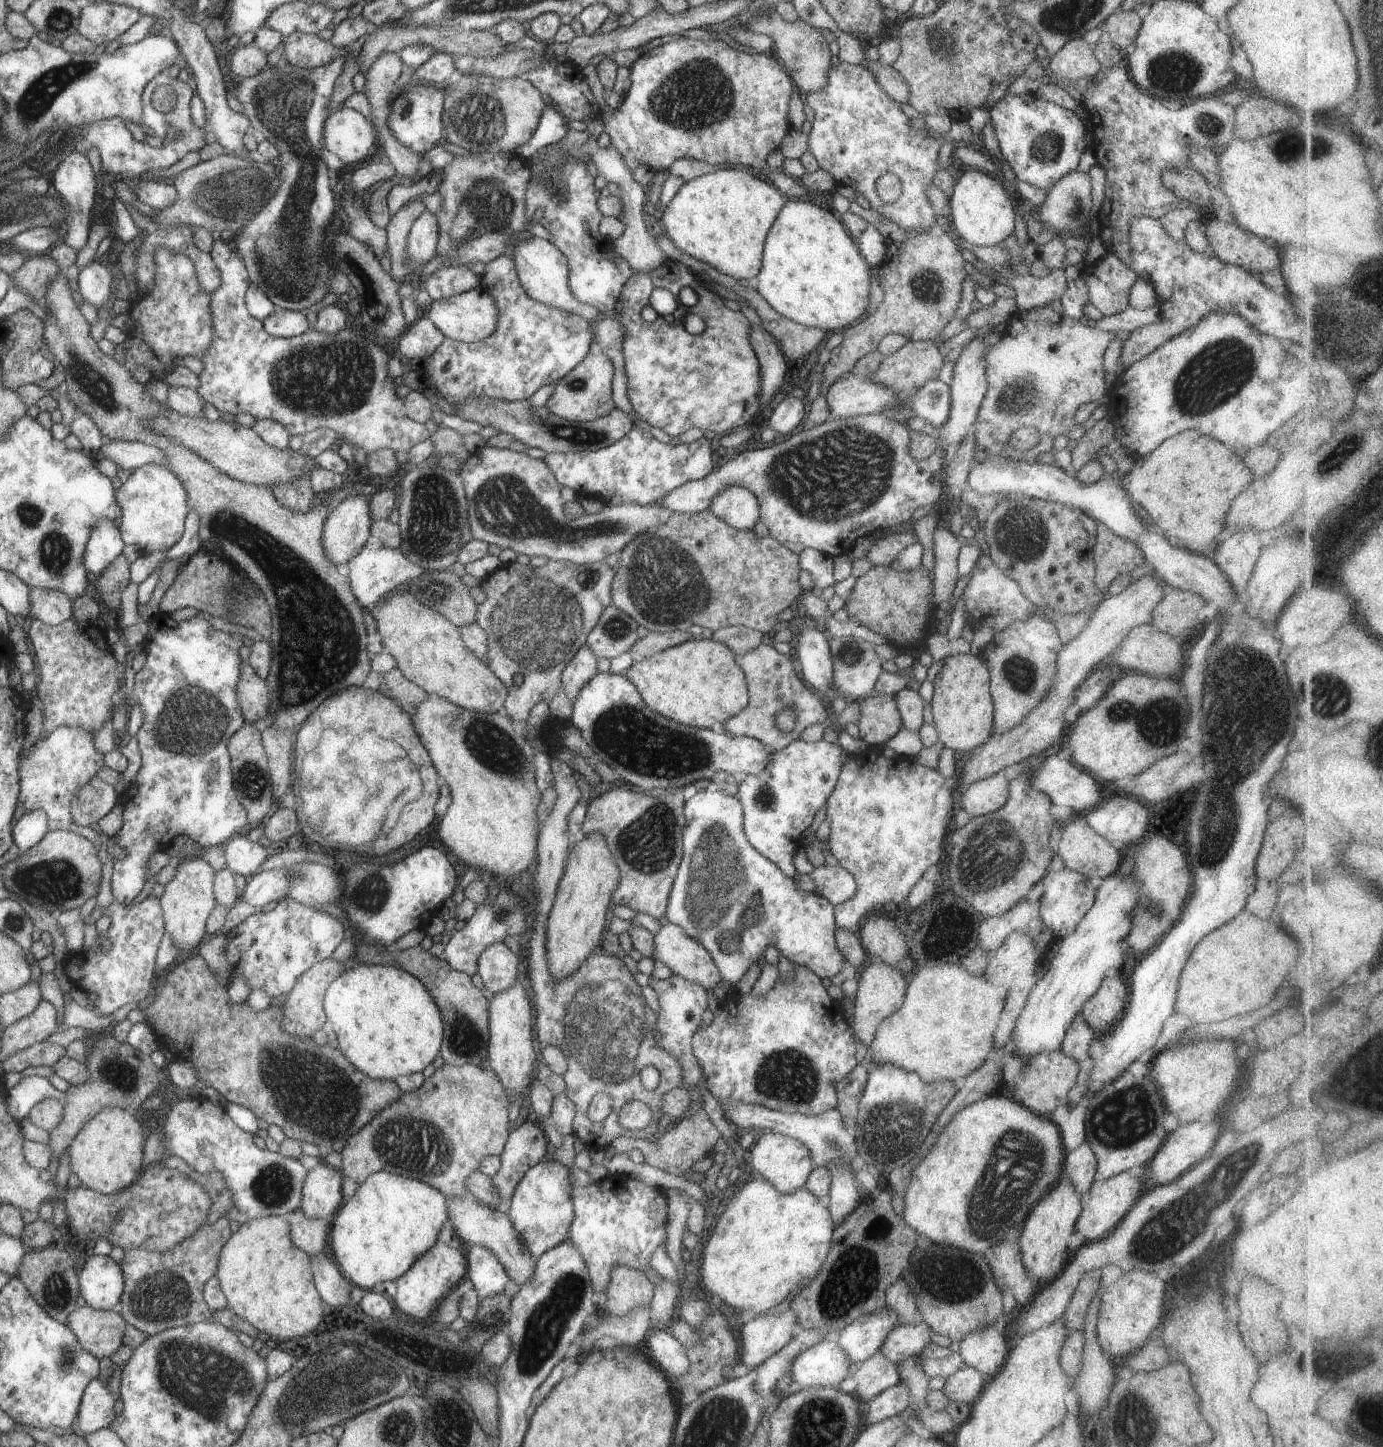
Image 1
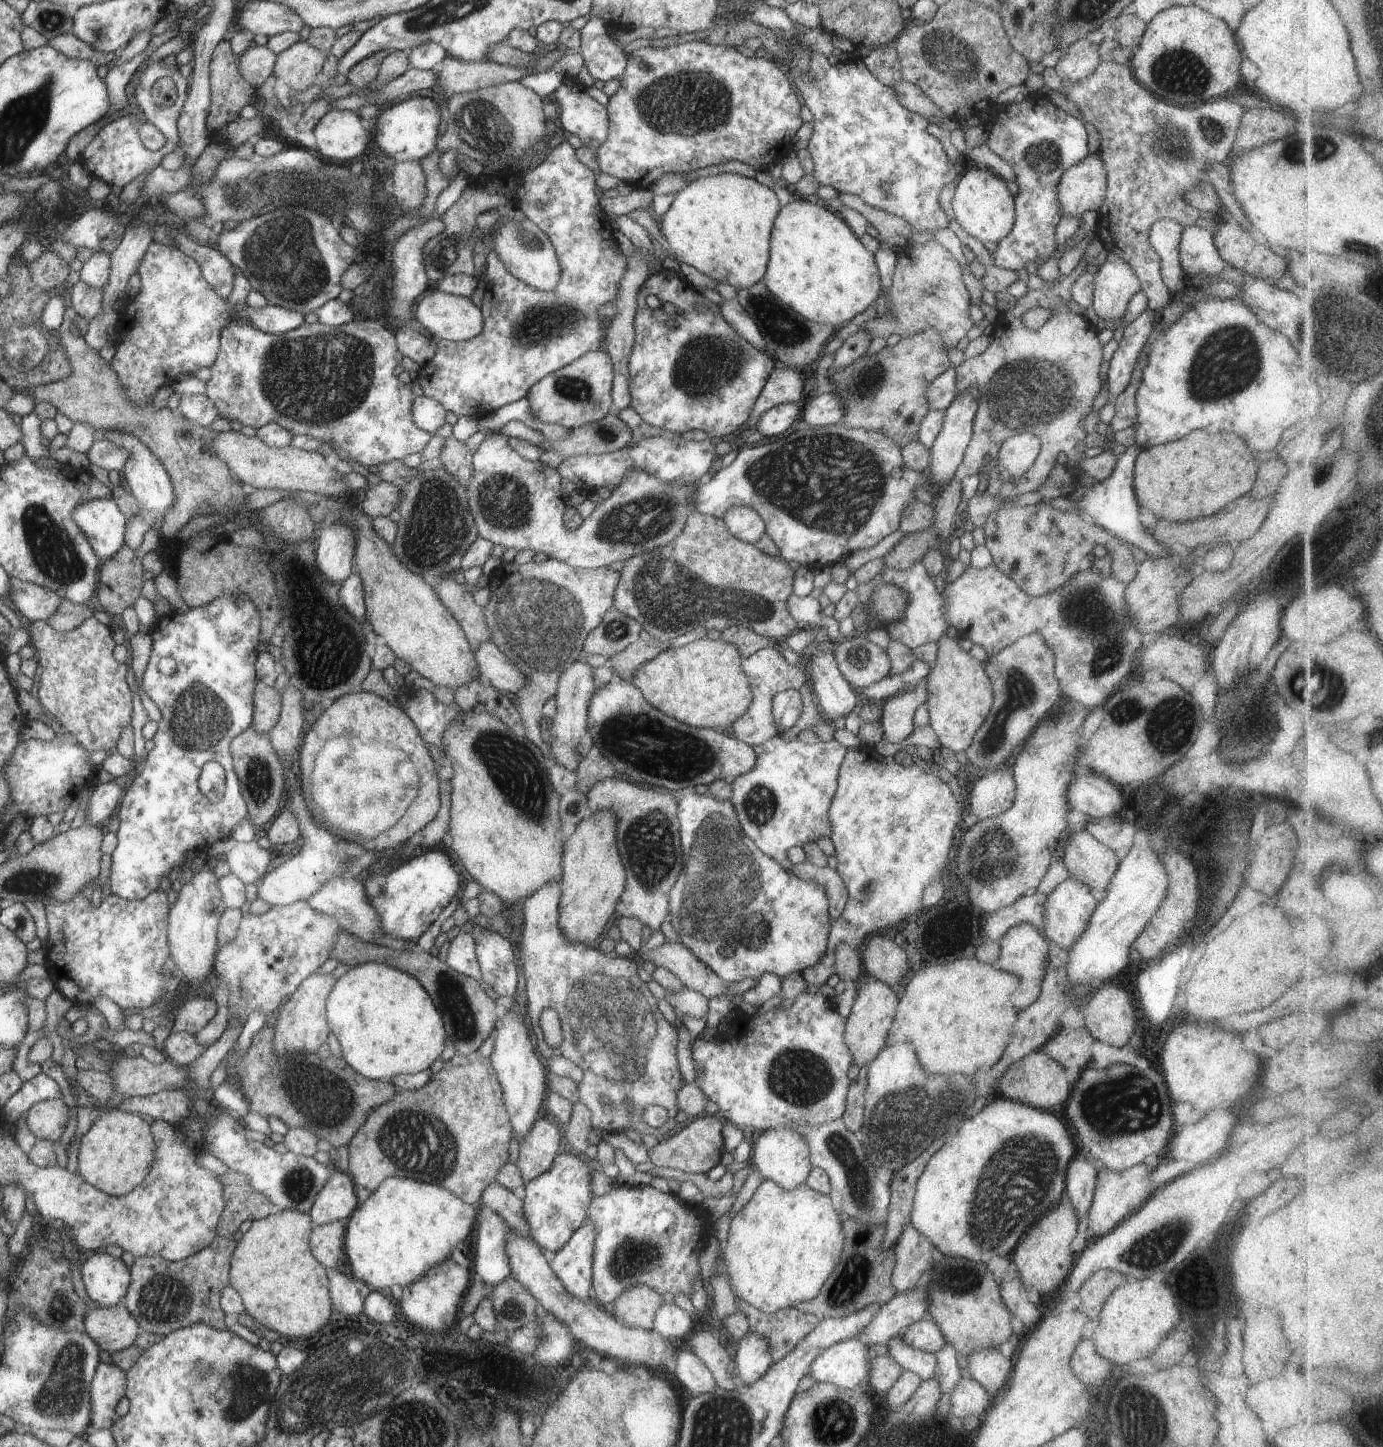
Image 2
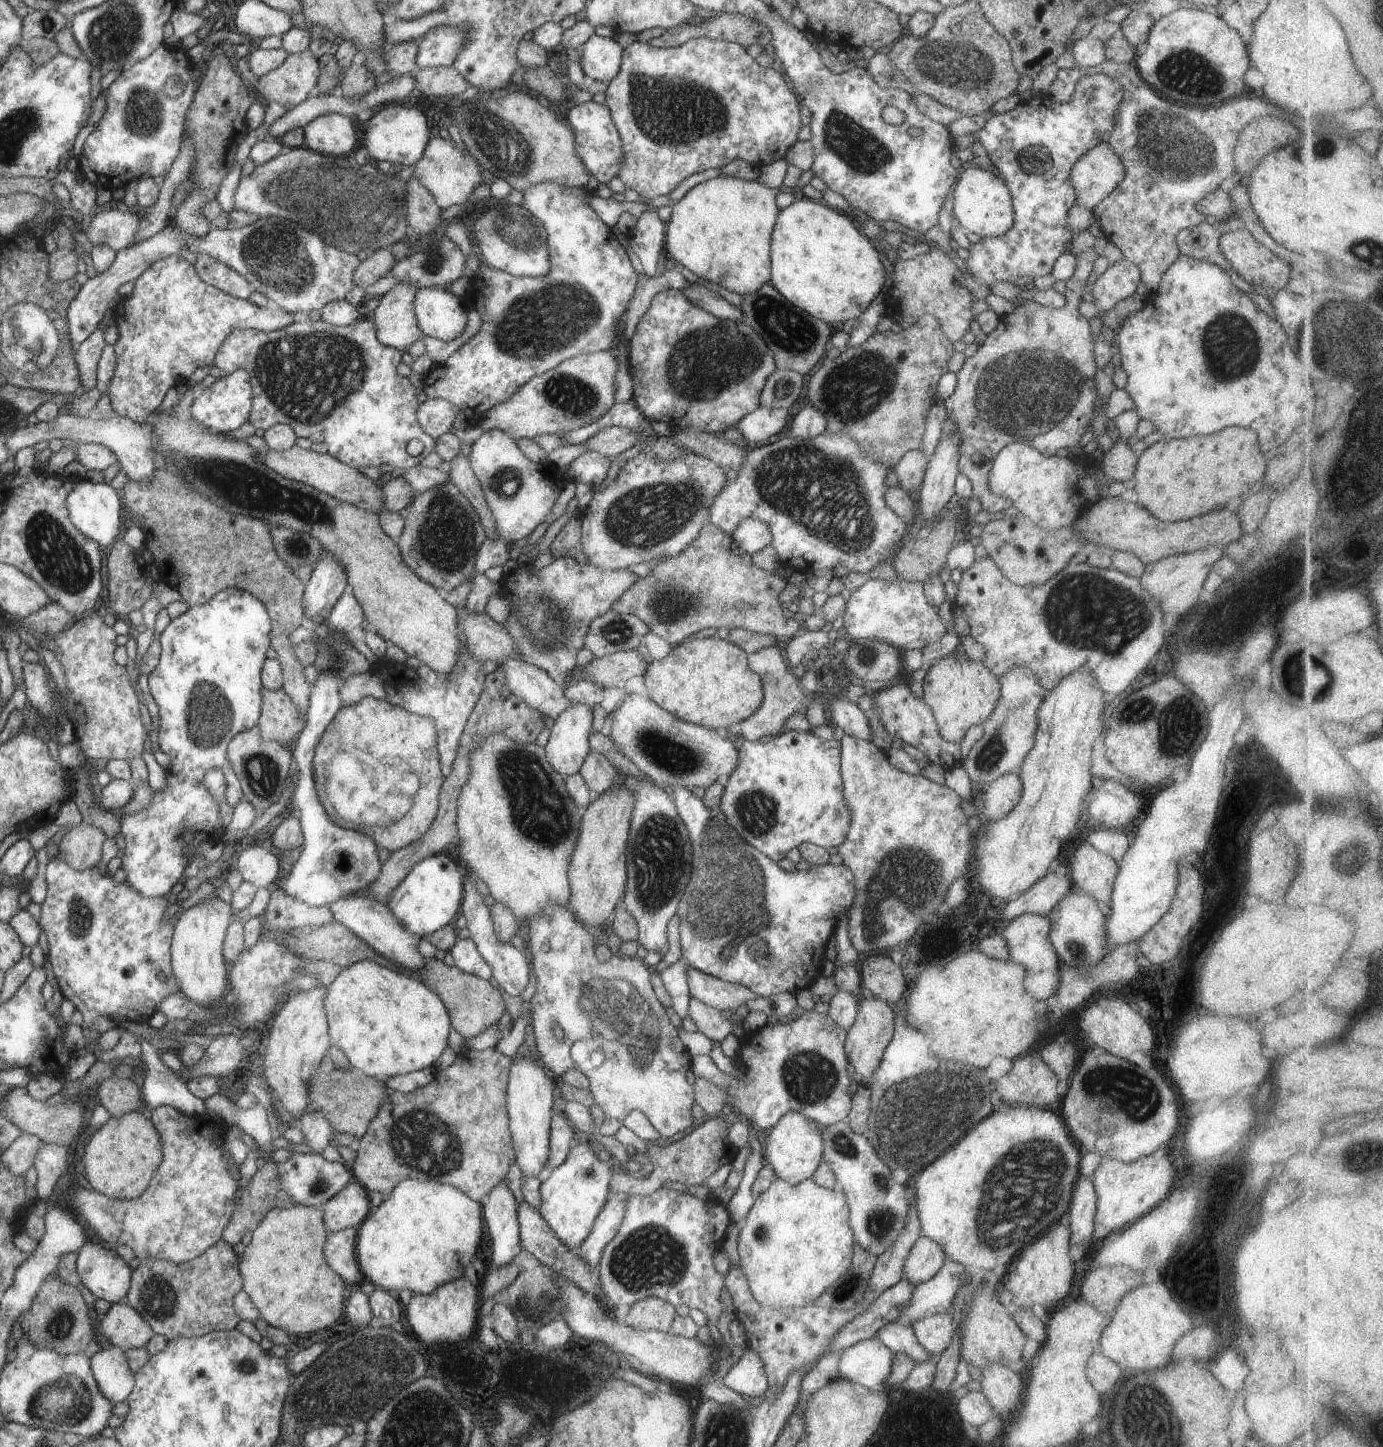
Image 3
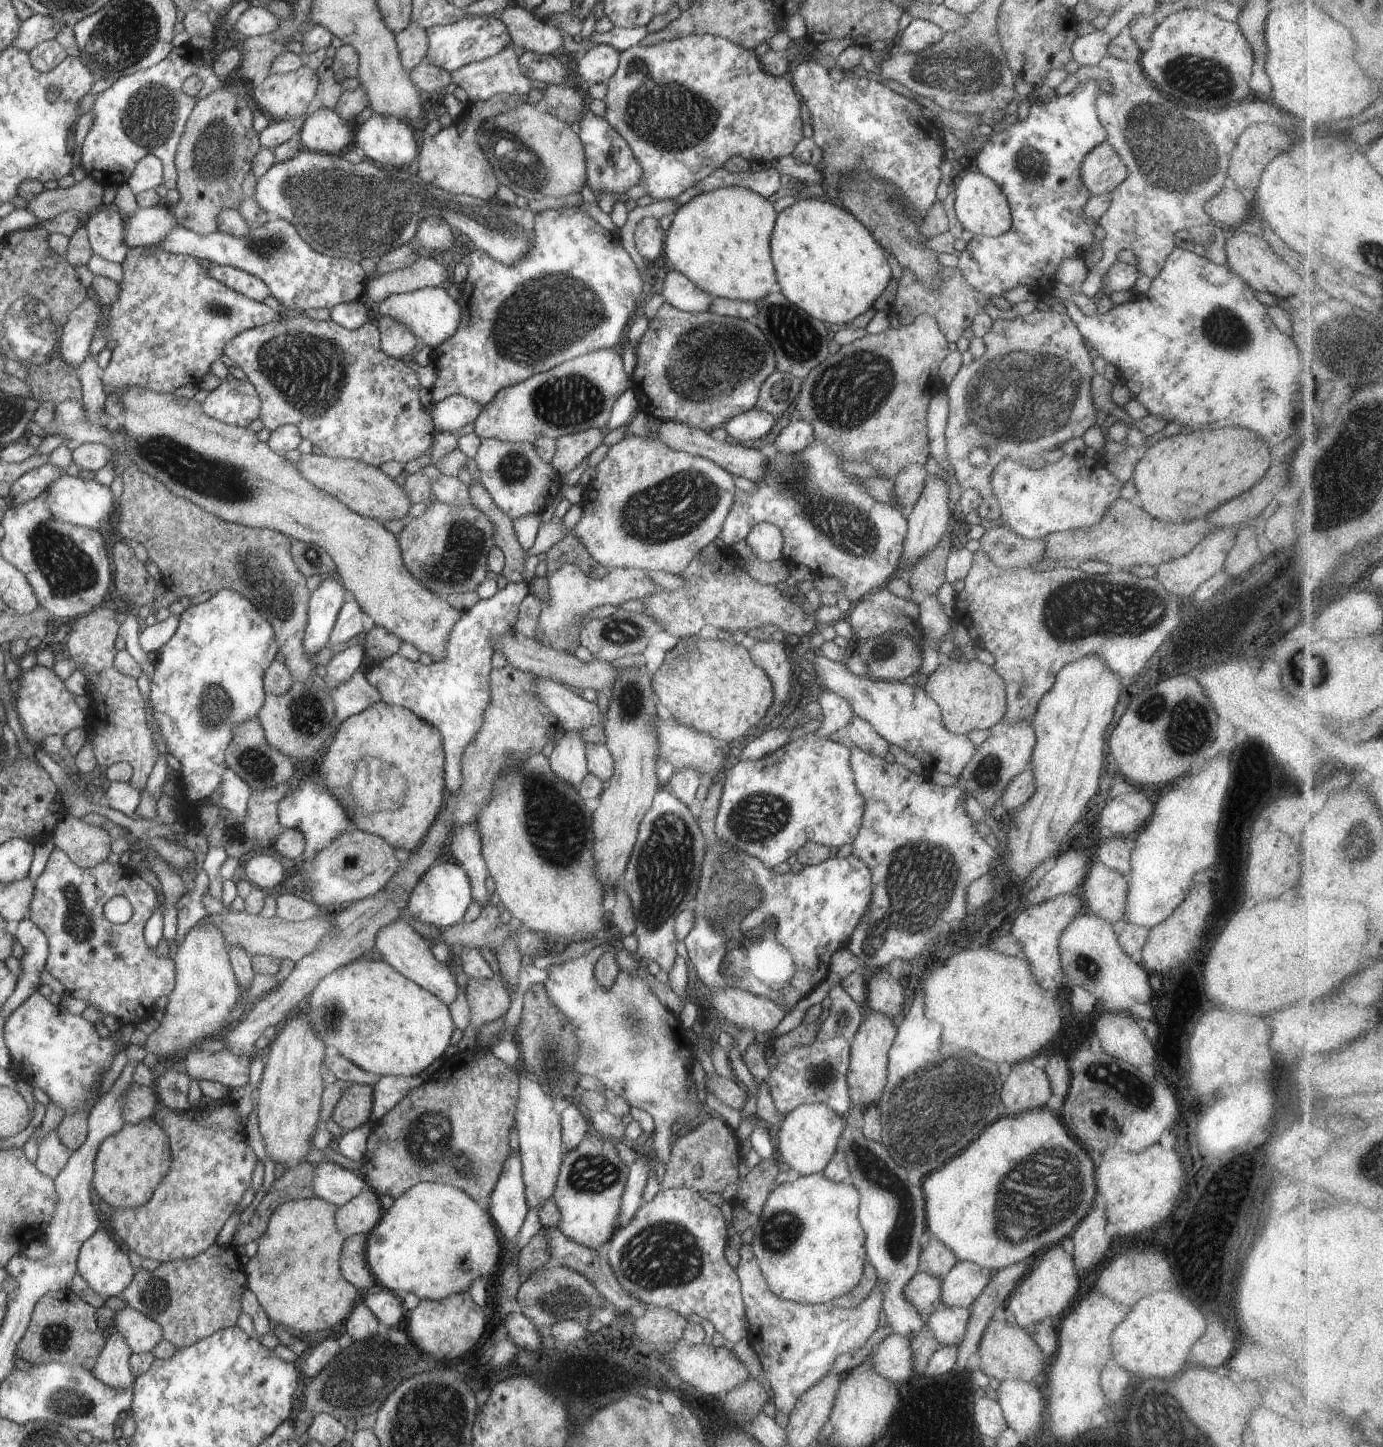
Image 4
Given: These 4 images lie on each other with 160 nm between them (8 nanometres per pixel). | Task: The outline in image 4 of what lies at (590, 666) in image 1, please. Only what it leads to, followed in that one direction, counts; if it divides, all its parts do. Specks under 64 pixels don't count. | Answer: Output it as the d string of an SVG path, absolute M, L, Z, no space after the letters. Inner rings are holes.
M568 730L554 746L549 757L550 770L574 789L580 787L584 776L589 774L586 759L586 743L580 732Z

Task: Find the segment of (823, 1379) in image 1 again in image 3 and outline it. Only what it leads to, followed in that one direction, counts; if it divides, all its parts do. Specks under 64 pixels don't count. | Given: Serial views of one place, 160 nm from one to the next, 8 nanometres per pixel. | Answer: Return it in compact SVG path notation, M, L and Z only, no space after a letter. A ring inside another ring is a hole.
M875 1336L857 1342L844 1349L837 1378L854 1381L874 1392L882 1392L891 1373L894 1355L892 1350Z

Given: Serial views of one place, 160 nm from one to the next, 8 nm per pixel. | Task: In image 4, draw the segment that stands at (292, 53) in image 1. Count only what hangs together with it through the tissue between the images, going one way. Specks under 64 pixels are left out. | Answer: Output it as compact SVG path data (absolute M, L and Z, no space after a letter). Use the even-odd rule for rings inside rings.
M305 64L293 72L269 75L254 88L252 98L270 120L289 120L311 112L318 88L317 72Z

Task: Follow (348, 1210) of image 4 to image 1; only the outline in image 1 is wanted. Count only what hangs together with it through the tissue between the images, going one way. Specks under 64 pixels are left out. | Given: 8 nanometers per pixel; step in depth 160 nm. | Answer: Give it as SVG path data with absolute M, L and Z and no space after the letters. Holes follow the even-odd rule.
M321 1161L317 1167L308 1171L306 1181L303 1182L302 1193L302 1205L299 1208L309 1219L333 1218L338 1214L342 1204L342 1173Z

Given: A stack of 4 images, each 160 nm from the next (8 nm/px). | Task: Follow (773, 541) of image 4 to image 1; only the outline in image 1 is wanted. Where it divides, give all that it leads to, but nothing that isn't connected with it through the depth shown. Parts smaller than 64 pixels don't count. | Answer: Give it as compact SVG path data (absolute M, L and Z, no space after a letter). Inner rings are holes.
M738 485L721 490L712 499L708 510L739 531L752 531L759 521L759 502L755 494Z

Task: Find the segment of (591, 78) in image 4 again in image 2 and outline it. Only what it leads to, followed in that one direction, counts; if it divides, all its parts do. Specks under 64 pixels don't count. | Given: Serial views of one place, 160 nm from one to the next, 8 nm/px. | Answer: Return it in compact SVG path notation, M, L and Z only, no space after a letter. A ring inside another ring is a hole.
M590 17L581 32L581 48L584 64L592 78L603 83L624 74L627 55L624 47L608 35L606 24L602 19Z

